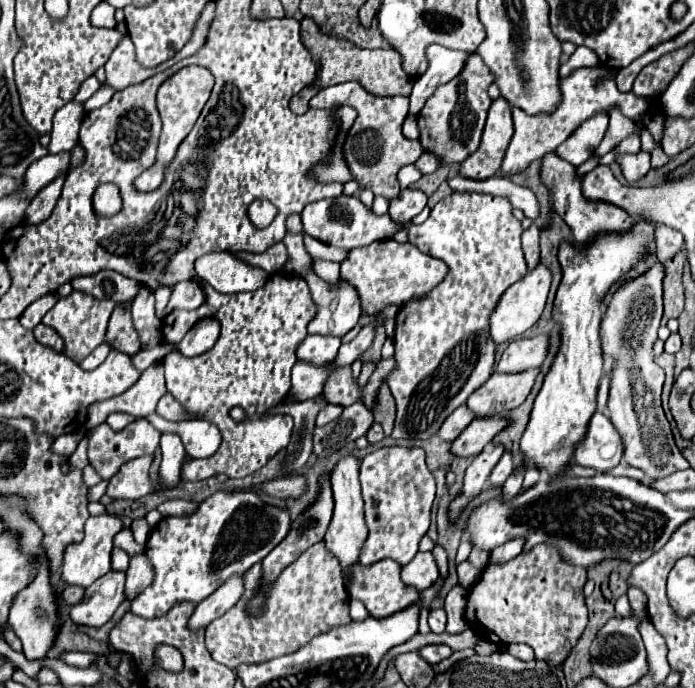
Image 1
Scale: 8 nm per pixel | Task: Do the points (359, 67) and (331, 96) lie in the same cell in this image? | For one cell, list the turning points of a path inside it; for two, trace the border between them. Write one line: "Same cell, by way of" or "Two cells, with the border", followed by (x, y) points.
Two cells, with the border (309, 108), (309, 101), (319, 91), (322, 91), (325, 87), (347, 81), (357, 81), (367, 93), (377, 97), (408, 96)

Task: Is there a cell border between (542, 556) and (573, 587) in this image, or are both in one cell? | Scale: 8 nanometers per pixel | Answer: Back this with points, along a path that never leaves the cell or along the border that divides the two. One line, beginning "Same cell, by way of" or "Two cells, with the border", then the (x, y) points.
Same cell, by way of (553, 576)

